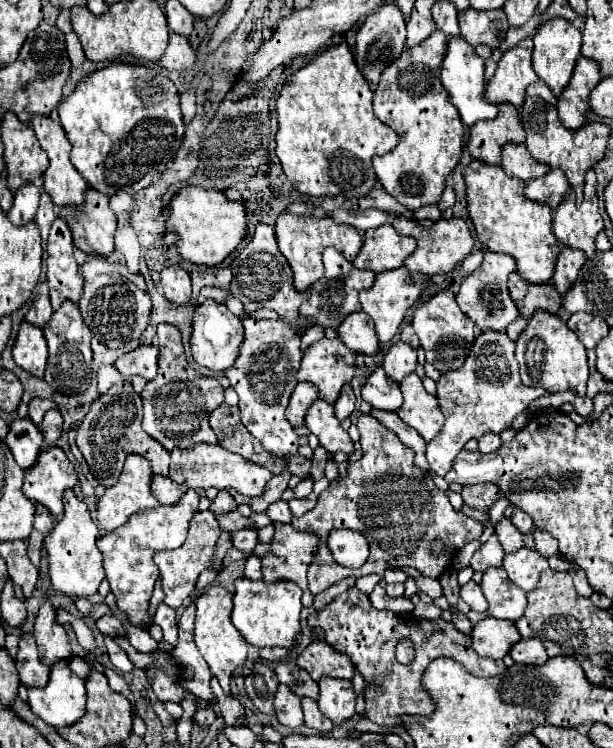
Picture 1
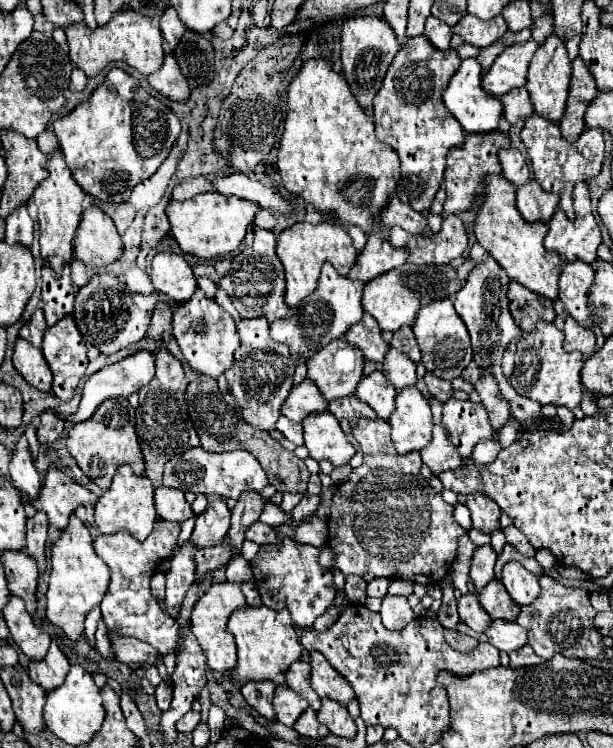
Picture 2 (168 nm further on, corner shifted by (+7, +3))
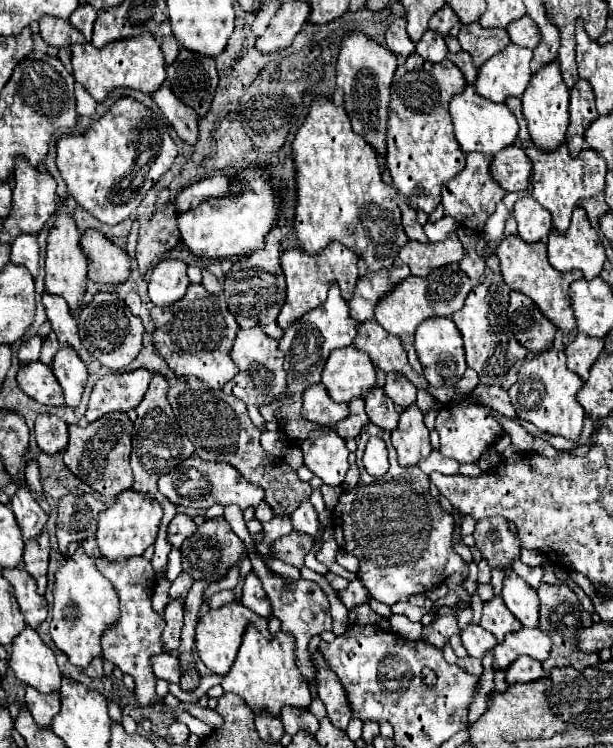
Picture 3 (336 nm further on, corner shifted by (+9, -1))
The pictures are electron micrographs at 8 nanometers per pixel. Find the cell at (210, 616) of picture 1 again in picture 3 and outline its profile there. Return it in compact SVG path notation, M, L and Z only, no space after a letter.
M229 603L221 609L215 609L215 611L207 611L199 623L197 623L197 629L195 629L195 645L197 645L197 653L201 657L201 661L205 663L207 669L211 669L213 673L217 675L225 675L229 673L233 661L235 661L235 655L239 651L239 645L241 645L241 639L243 639L243 633L245 633L245 627L249 625L255 625L267 639L271 639L273 635L269 633L269 627L267 627L267 619L259 617L257 613L253 613L251 609L247 609L243 603Z

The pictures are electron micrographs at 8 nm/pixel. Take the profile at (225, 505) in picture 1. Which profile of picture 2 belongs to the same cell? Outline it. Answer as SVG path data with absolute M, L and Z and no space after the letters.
M213 499L213 501L209 501L207 509L197 515L191 541L197 547L217 545L225 537L225 533L227 533L229 517L231 515L229 515L229 507L227 507L225 499Z

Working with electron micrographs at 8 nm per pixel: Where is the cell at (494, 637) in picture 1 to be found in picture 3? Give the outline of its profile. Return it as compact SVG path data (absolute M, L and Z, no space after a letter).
M523 627L517 633L509 633L505 637L505 641L495 647L493 669L505 671L521 655L527 655L527 657L543 663L549 657L551 645L553 643L549 641L549 635L545 635L541 629Z

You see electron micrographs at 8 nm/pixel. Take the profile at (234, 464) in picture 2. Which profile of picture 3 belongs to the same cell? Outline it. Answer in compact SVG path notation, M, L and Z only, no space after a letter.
M189 457L185 459L177 469L173 469L171 473L163 475L159 479L159 491L175 505L183 505L183 507L193 507L193 509L209 509L215 503L217 505L239 505L241 511L245 511L247 507L257 507L265 493L247 483L235 467L231 467L229 463L215 463L215 461L203 461L199 457Z

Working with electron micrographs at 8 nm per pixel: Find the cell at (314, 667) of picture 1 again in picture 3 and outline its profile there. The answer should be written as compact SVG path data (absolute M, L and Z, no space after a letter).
M321 667L317 669L317 687L319 687L319 699L327 709L329 721L337 729L345 731L351 719L351 709L347 705L347 697L341 687L341 681L337 679L337 675L333 675L333 671L329 671L327 667Z

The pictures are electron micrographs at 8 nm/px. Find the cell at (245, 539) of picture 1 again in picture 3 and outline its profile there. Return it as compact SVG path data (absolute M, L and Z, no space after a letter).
M181 573L181 575L173 581L173 585L169 587L169 603L171 603L171 599L177 599L177 597L183 597L183 599L185 599L187 591L191 589L191 585L193 585L193 579L191 579L187 573Z

